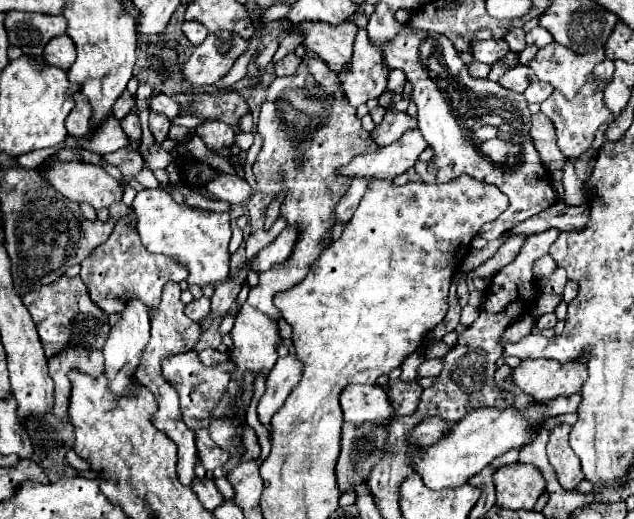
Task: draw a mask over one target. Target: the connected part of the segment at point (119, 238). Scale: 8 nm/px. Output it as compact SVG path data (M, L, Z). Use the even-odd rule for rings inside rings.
M127 217L115 225L111 237L101 243L101 247L95 247L91 255L81 261L81 279L85 281L91 299L109 315L123 311L129 297L141 299L153 311L161 301L163 285L167 281L183 281L187 277L185 265L177 259L169 259L165 255L151 255L149 251L145 251L137 233L127 227L125 221Z

